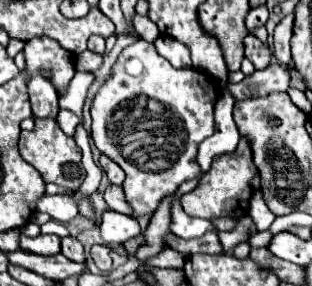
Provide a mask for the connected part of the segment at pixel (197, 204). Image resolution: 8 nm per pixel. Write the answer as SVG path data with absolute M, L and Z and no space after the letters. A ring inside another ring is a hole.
M240 139L234 153L218 155L212 161L210 171L200 179L200 185L184 195L184 211L190 217L230 217L230 219L242 219L248 215L248 201L252 197L250 179L256 175L256 167L252 165L252 151L248 149L248 141Z

